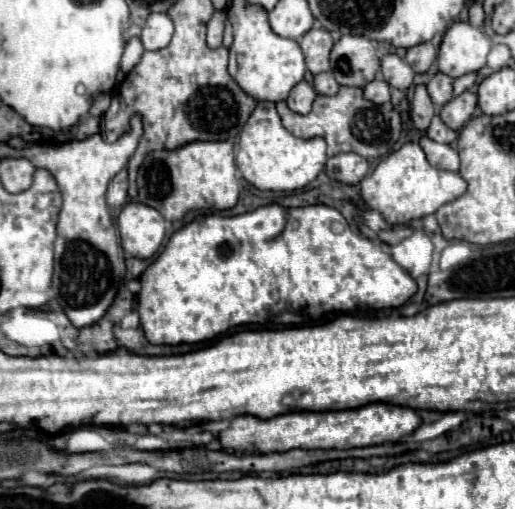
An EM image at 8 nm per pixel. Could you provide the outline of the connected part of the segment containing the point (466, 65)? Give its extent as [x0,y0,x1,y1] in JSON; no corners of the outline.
[438,23,492,79]

